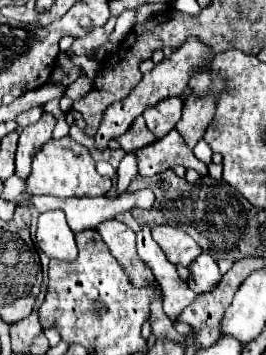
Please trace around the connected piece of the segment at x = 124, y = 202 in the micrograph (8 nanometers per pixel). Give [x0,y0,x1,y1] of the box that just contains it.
[29,189,154,233]

